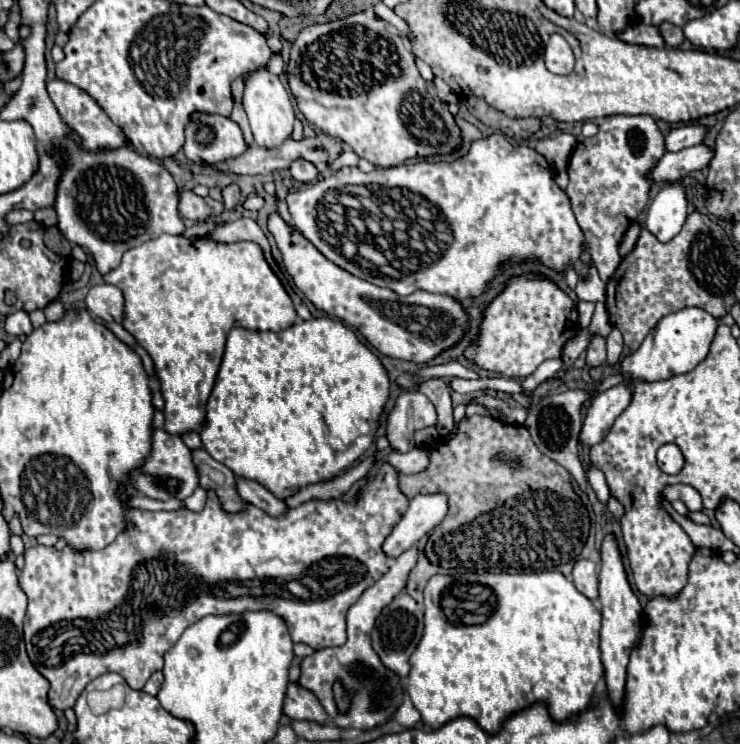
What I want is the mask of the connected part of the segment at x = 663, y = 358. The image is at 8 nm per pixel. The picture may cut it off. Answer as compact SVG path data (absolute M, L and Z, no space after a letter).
M686 307L676 313L670 313L658 321L658 325L640 345L640 349L636 353L630 353L622 361L622 371L632 381L638 381L638 379L640 381L662 381L672 375L688 373L708 355L708 347L716 335L716 329L718 329L718 319L714 319L704 309Z

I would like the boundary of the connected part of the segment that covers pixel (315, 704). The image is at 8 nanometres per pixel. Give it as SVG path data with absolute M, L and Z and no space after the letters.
M288 683L286 699L284 699L284 713L290 719L302 719L302 721L326 721L326 711L320 705L318 697L310 691L304 689L298 683Z

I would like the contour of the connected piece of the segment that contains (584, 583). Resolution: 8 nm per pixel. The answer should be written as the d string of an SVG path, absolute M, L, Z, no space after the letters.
M578 559L574 563L574 571L572 571L572 579L576 589L586 595L588 599L596 599L598 597L598 573L596 573L596 563L592 563L590 559Z

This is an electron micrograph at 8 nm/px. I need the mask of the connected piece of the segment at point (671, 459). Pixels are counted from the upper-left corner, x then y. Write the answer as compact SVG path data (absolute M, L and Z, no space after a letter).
M662 445L658 449L658 467L664 473L678 473L684 465L684 457L676 445Z

